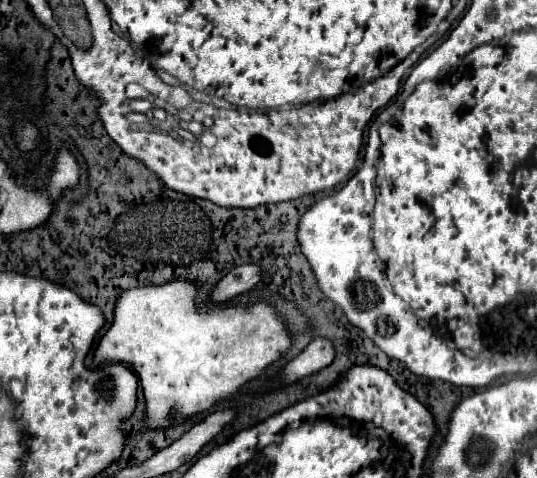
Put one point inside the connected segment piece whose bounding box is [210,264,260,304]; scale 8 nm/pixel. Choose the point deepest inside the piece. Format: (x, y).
(240, 279)

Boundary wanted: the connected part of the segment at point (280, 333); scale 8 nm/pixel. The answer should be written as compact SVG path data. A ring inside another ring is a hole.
M186 280L124 292L116 302L114 324L96 350L98 362L132 362L144 396L148 394L146 414L152 428L182 422L230 398L292 344L284 320L272 304L208 308L194 306L196 294L196 286Z

